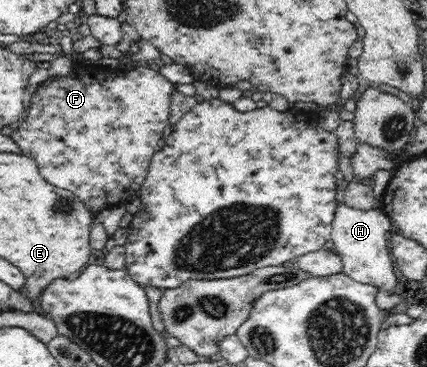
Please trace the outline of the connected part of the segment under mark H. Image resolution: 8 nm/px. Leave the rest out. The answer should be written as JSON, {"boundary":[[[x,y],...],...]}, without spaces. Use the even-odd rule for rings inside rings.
{"boundary":[[[346,203],[337,207],[331,225],[333,245],[342,261],[342,268],[345,275],[353,281],[363,285],[372,285],[378,290],[395,294],[397,289],[397,275],[393,260],[389,255],[387,246],[387,231],[391,231],[390,219],[381,211],[363,210],[359,211]]]}

